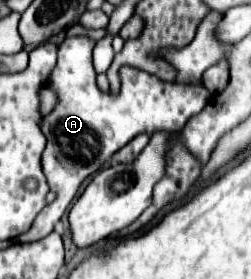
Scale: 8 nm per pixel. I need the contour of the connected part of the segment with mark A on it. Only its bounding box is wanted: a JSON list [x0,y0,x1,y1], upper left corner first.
[18,36,212,242]

